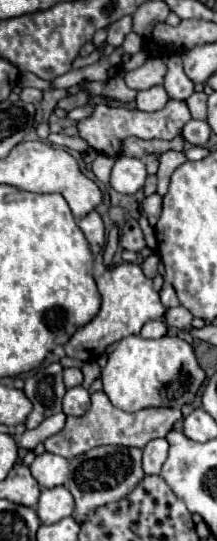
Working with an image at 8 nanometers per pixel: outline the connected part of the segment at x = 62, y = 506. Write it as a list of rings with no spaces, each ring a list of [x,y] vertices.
[[[65,486],[55,488],[43,488],[37,504],[37,516],[43,524],[59,522],[65,516],[73,514],[73,496]]]

